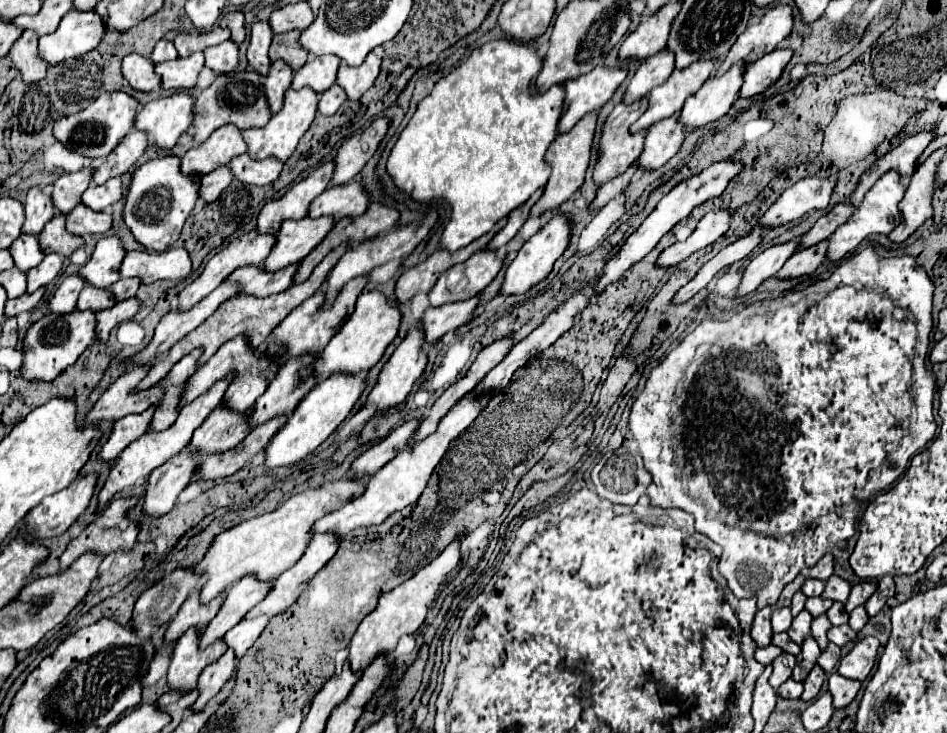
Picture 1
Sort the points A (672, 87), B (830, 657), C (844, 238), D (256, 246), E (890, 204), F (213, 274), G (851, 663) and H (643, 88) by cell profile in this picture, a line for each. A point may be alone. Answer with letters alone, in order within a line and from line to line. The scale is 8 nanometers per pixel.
A
B
C E
D F
G
H

